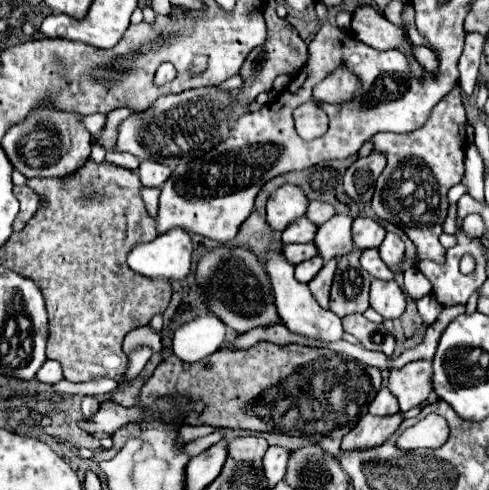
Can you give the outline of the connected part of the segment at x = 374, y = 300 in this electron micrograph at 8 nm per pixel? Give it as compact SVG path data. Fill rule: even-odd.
M373 280L369 302L373 310L389 320L397 320L405 310L405 294L395 280Z

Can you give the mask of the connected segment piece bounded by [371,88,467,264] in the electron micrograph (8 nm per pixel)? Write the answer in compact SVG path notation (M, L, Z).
M455 88L435 104L421 128L405 134L377 132L371 138L375 150L387 154L387 166L375 184L371 200L373 212L383 220L401 226L417 246L419 258L429 258L437 264L443 264L445 260L445 248L441 246L439 236L443 234L443 222L449 210L447 192L451 186L461 182L465 172L465 120L461 90Z

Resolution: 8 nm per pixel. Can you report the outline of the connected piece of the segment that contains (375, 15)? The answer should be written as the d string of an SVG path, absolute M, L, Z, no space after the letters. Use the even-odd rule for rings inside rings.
M359 6L353 14L355 38L377 50L391 50L403 44L403 30L395 28L373 6Z

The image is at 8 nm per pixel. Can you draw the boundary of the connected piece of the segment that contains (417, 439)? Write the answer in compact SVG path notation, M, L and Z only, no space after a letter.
M429 414L423 420L419 420L415 426L407 428L399 440L397 446L401 450L417 450L417 448L439 448L445 444L449 436L449 426L443 416Z

